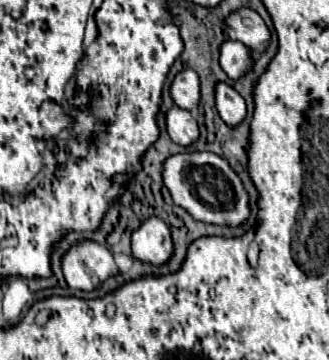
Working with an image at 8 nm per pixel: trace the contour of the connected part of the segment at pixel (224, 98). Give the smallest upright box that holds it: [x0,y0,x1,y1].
[215,83,247,127]

